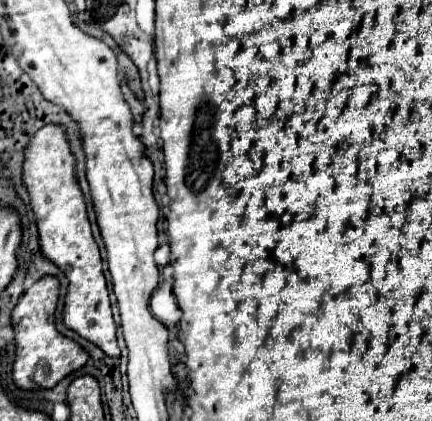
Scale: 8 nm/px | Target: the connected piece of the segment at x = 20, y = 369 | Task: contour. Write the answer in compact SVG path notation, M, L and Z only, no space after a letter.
M42 276L36 280L12 310L12 326L16 332L16 362L14 382L20 388L52 388L70 372L82 368L88 360L88 352L72 338L62 336L54 324L54 310L60 294L60 282L56 276Z

